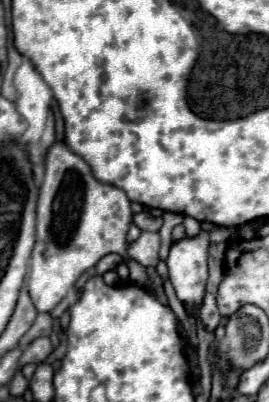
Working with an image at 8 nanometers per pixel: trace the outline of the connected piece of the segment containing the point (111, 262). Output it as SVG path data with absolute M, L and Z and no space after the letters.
M106 255L106 257L102 257L102 259L96 263L94 273L96 273L96 275L104 275L106 271L116 269L118 263L122 263L122 257L120 257L120 255Z

